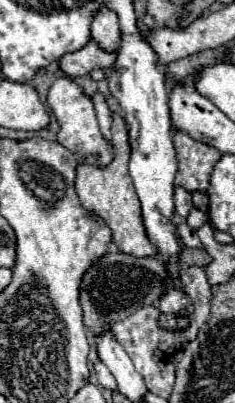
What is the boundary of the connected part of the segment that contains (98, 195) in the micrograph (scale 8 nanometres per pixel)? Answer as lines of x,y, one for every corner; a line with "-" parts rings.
112,112
112,146
114,158
108,166
90,166
80,162
76,168
76,192
82,206
108,222
112,228
112,242
126,254
132,256
154,256
156,250
150,244
142,218
140,218
140,202
132,186
132,178
128,174
130,160
130,144
128,144
128,128
120,114

